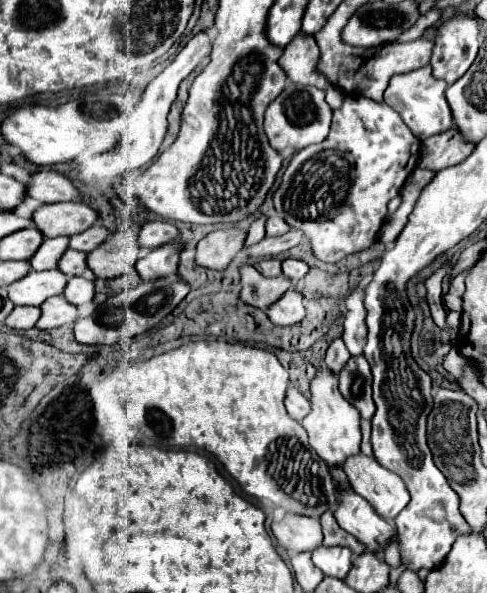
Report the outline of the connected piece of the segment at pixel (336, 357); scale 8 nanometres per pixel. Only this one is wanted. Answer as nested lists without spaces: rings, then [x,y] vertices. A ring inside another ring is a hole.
[[[341,338],[333,340],[329,350],[327,350],[327,356],[325,356],[325,366],[329,366],[331,374],[339,374],[345,366],[345,362],[349,360],[349,352],[345,350],[345,344]]]

